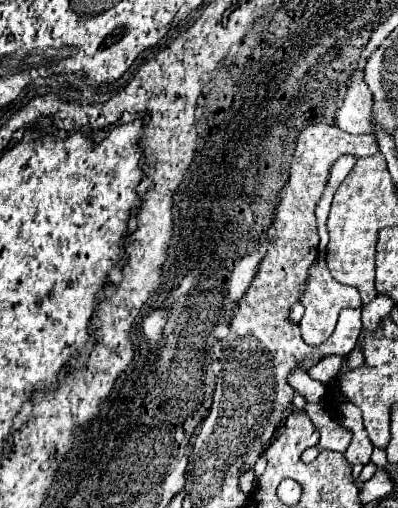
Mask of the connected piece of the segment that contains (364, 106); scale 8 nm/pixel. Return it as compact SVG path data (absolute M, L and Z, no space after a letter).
M370 48L362 52L358 70L354 72L346 90L342 106L336 110L336 126L350 134L372 134L372 94L362 80L362 68L366 58L372 54Z

